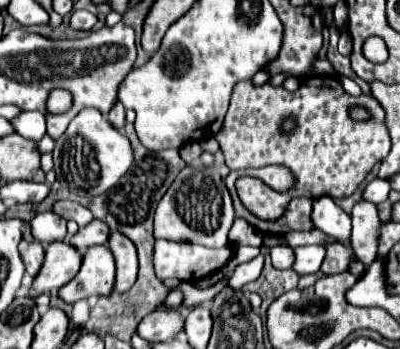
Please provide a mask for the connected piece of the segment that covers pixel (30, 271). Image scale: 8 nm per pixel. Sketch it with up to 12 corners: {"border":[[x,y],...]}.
{"border":[[27,243],[21,251],[25,274],[16,297],[27,297],[43,263],[43,245]]}

